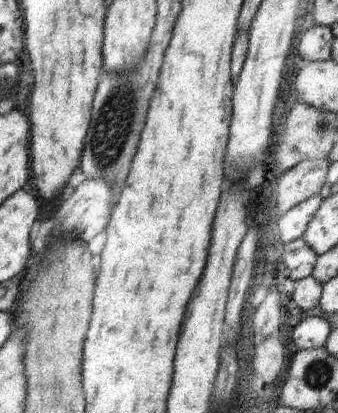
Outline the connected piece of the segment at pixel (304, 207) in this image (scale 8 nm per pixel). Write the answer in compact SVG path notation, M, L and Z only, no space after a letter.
M319 195L313 196L281 215L278 234L284 244L303 238L308 223L320 208L322 201Z

